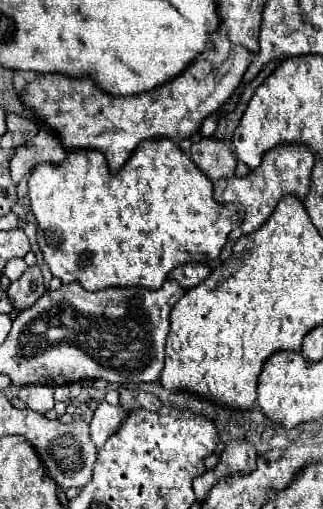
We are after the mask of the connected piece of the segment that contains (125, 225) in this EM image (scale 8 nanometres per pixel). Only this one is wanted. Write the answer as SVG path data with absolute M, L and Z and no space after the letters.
M147 139L141 141L137 151L131 155L131 159L125 163L125 167L121 167L117 173L111 173L107 167L107 159L101 151L89 149L75 149L69 151L65 161L61 165L51 165L51 163L41 163L33 169L33 175L29 179L29 199L31 199L31 209L37 217L37 241L39 247L43 251L45 263L49 265L53 277L59 277L63 283L71 283L71 281L79 281L83 287L87 289L101 289L101 287L111 287L111 285L143 285L143 287L161 287L165 281L165 275L187 261L207 261L207 259L217 259L223 245L227 243L227 237L233 229L237 229L241 225L243 219L243 209L239 207L239 203L219 203L213 199L213 183L211 179L199 171L199 167L191 161L189 155L185 155L171 139Z

